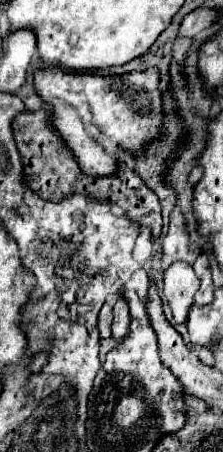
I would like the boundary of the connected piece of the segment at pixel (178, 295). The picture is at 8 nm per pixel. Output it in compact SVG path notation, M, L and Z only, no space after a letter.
M178 261L164 271L164 295L168 299L176 323L186 321L188 309L192 305L192 297L198 291L198 287L200 281L190 263Z

